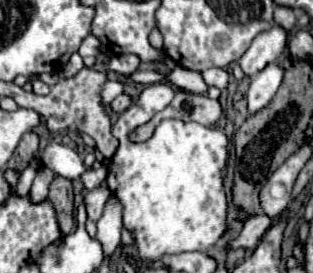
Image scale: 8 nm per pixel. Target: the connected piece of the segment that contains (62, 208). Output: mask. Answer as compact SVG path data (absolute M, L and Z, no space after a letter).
M56 176L52 186L50 186L50 194L48 200L54 204L56 216L58 216L58 224L62 228L64 234L68 234L74 226L74 218L72 218L72 210L74 210L74 194L72 194L72 182Z

